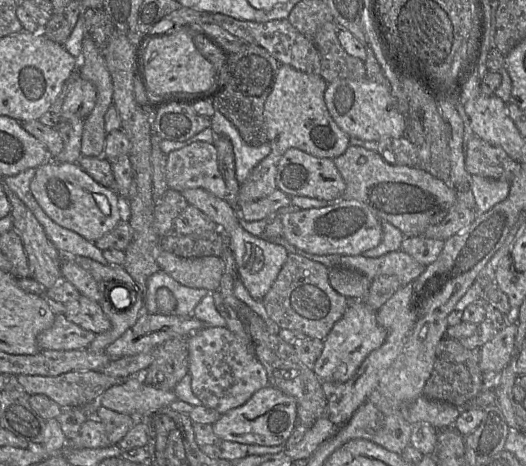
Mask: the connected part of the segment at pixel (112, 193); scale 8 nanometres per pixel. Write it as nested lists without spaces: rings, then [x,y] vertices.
[[[48,160],[36,168],[30,190],[44,212],[58,225],[94,243],[125,217],[123,201],[115,190],[93,180],[77,163]]]

